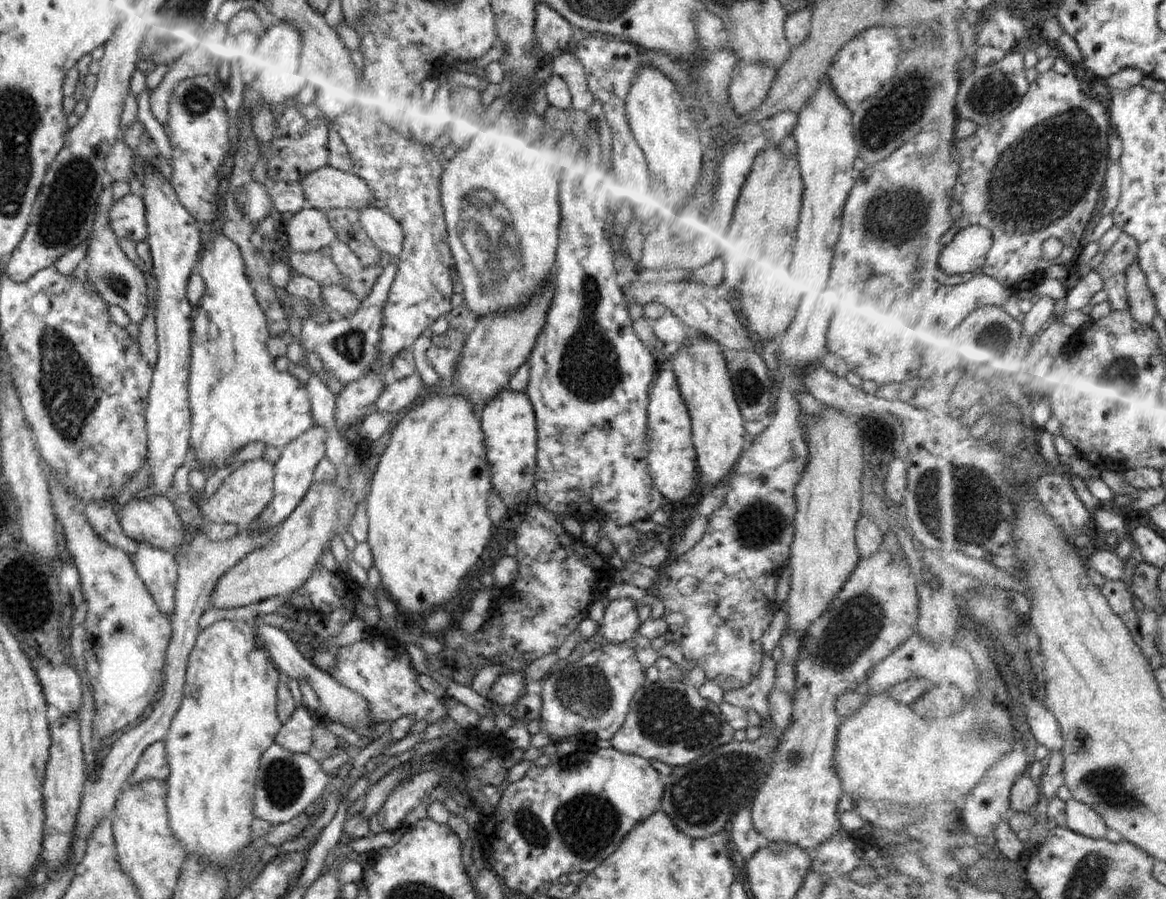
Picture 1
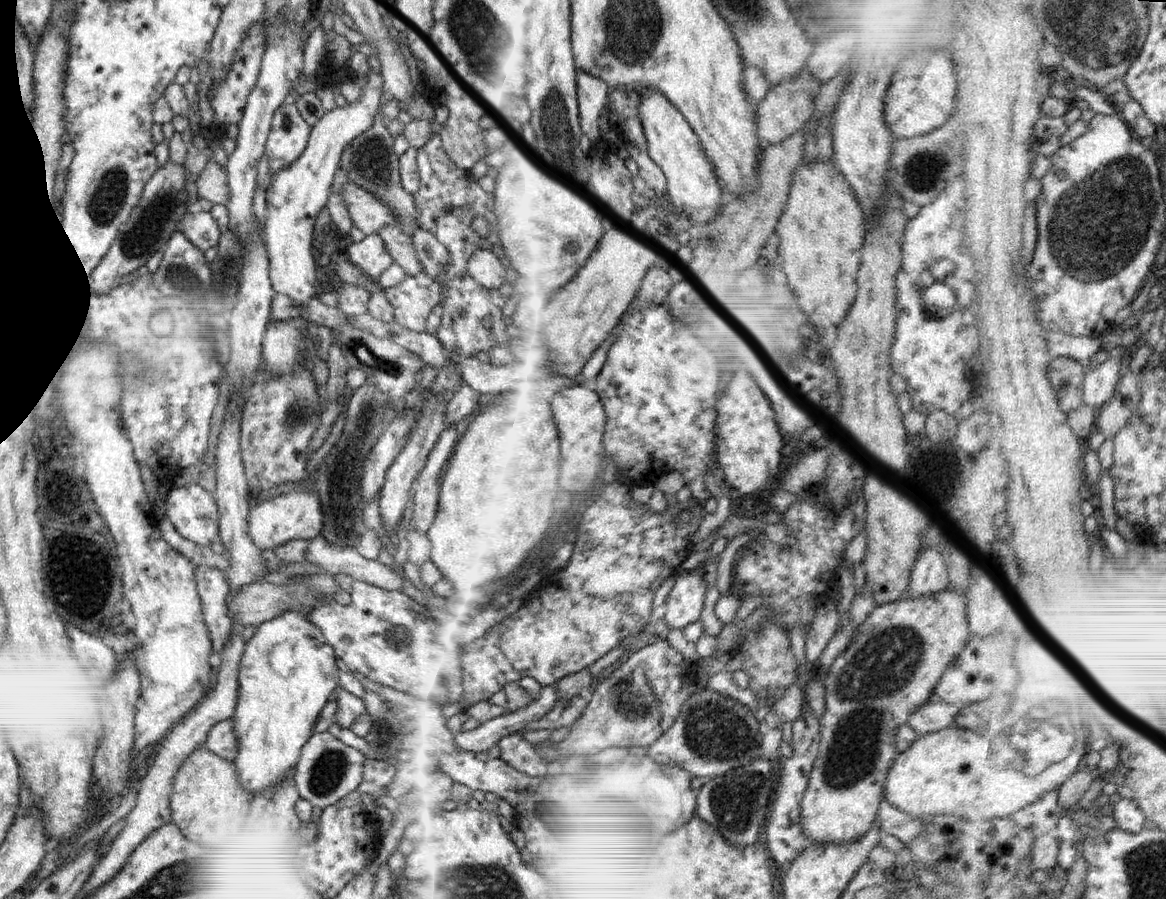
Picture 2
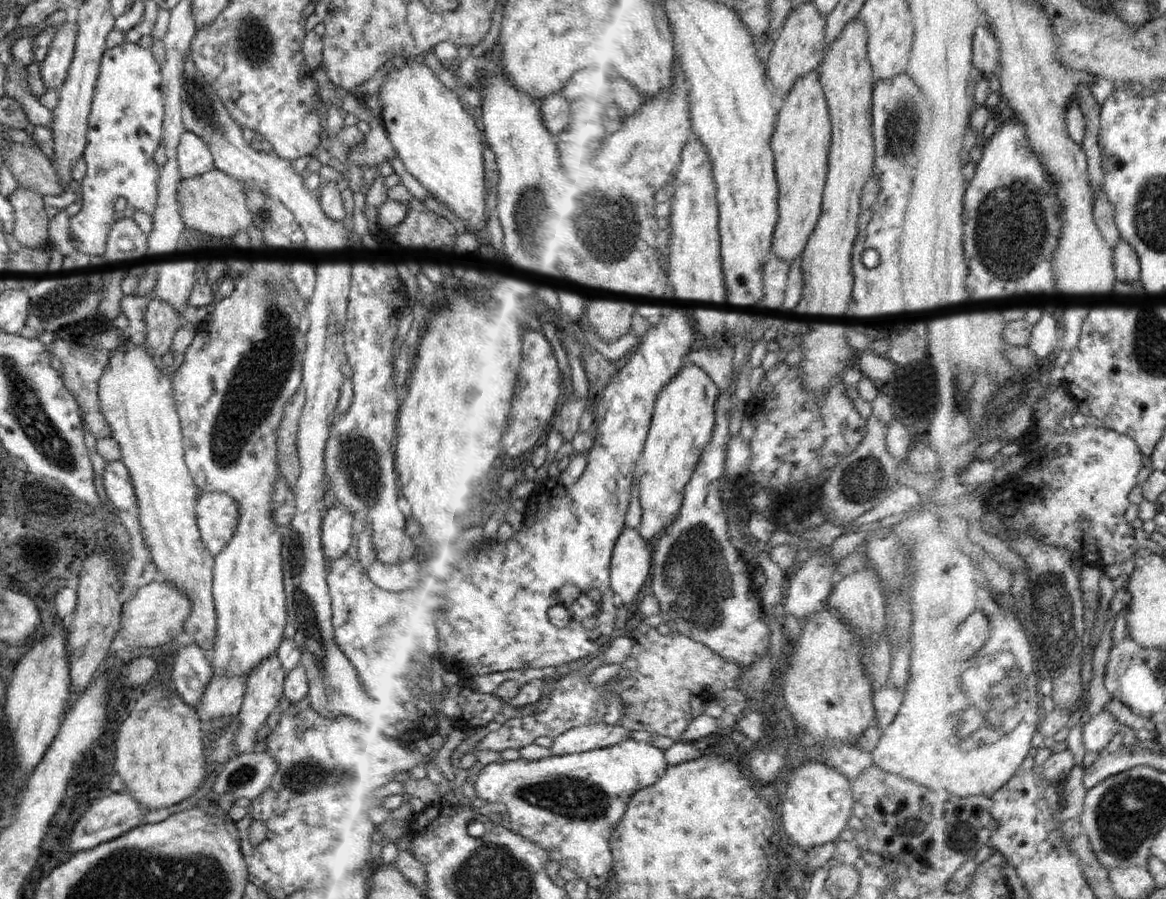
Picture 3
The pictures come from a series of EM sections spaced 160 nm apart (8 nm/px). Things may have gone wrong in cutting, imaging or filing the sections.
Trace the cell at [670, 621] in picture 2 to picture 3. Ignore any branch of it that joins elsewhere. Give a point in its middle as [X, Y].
[630, 560]

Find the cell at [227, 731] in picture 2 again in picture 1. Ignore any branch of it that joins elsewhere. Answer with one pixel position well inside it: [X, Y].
[153, 764]

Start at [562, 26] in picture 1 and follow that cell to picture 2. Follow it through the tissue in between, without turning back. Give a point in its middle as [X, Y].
[592, 96]

